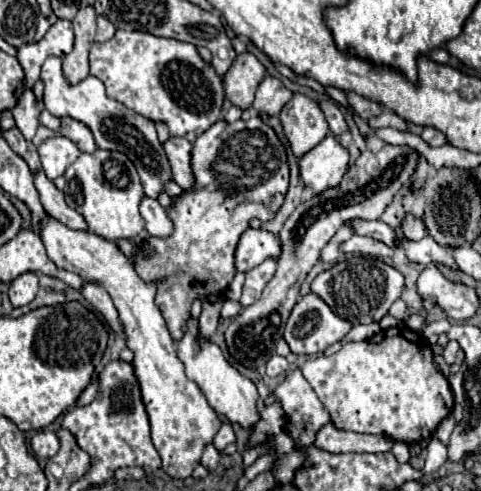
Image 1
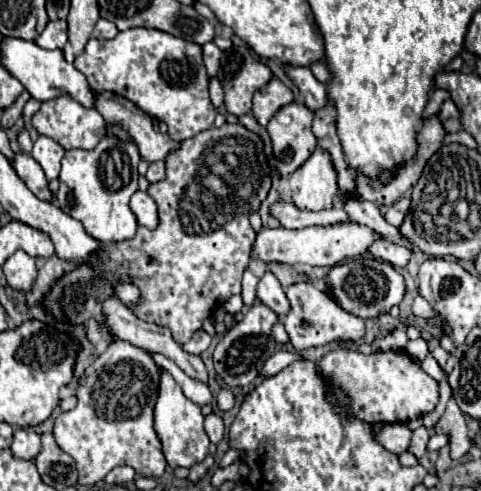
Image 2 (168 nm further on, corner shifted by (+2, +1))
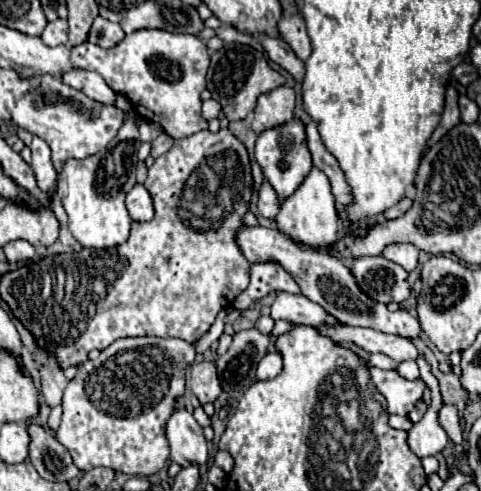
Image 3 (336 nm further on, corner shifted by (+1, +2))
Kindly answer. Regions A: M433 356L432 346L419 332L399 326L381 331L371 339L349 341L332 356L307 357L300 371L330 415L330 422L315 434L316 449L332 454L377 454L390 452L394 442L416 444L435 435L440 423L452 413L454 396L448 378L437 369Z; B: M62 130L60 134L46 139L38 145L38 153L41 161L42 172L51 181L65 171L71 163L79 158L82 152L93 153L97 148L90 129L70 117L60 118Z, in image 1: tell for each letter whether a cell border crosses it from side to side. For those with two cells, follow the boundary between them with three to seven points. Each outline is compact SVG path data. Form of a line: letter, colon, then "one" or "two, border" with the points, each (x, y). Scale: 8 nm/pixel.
A: two, border (330, 422), (343, 430), (386, 436), (394, 441)
B: two, border (59, 134), (66, 136), (82, 151)

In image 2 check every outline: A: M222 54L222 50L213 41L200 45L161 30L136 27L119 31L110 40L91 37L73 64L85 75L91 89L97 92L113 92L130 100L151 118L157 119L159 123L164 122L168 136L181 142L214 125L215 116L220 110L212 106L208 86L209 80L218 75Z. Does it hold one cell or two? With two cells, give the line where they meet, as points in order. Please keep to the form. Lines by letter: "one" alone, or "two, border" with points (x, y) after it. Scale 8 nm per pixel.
A: two, border (202, 45), (202, 60), (206, 76), (209, 79)

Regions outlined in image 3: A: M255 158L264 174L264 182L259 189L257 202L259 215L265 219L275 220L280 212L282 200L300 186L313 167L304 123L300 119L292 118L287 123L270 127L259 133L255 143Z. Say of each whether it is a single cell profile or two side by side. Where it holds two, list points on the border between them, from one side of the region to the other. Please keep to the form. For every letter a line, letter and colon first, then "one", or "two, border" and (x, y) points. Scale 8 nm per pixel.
A: two, border (264, 181), (266, 180), (271, 185), (281, 201)

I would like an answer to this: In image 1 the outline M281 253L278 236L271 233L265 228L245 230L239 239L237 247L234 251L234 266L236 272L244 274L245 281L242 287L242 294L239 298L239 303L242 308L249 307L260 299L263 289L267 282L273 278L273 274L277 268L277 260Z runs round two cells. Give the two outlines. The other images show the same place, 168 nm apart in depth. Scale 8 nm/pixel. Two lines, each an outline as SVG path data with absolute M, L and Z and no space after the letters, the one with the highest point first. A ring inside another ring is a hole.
M265 228L245 230L234 251L236 272L245 274L262 263L267 257L278 258L281 253L278 236Z
M267 257L262 263L259 263L253 269L244 274L245 281L242 287L242 294L239 303L242 308L249 307L260 299L263 289L267 282L273 278L277 268L277 260L273 257Z

